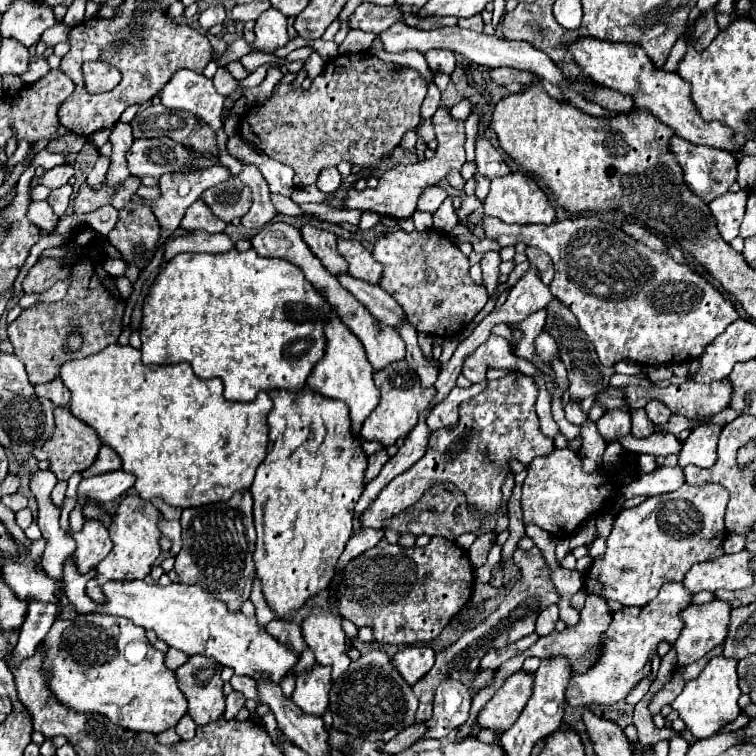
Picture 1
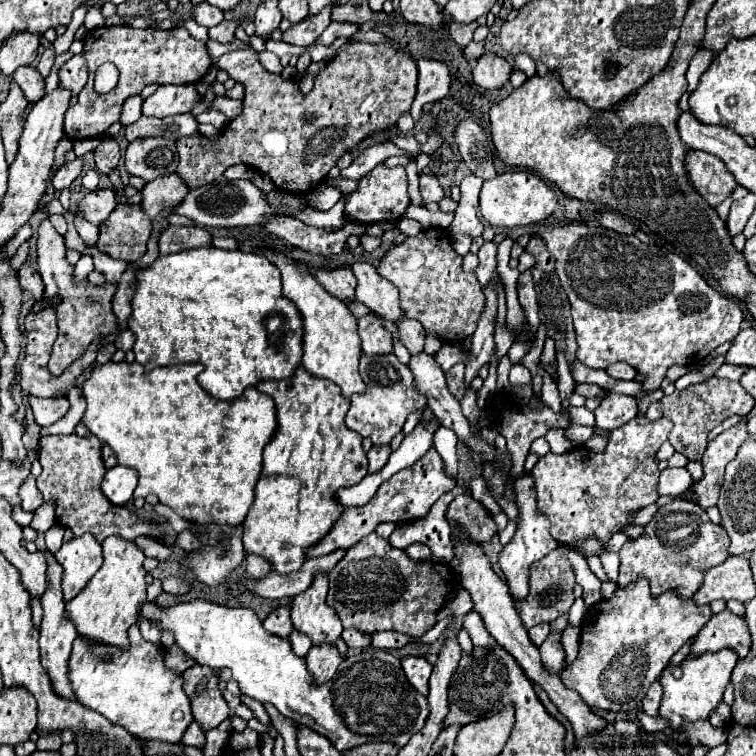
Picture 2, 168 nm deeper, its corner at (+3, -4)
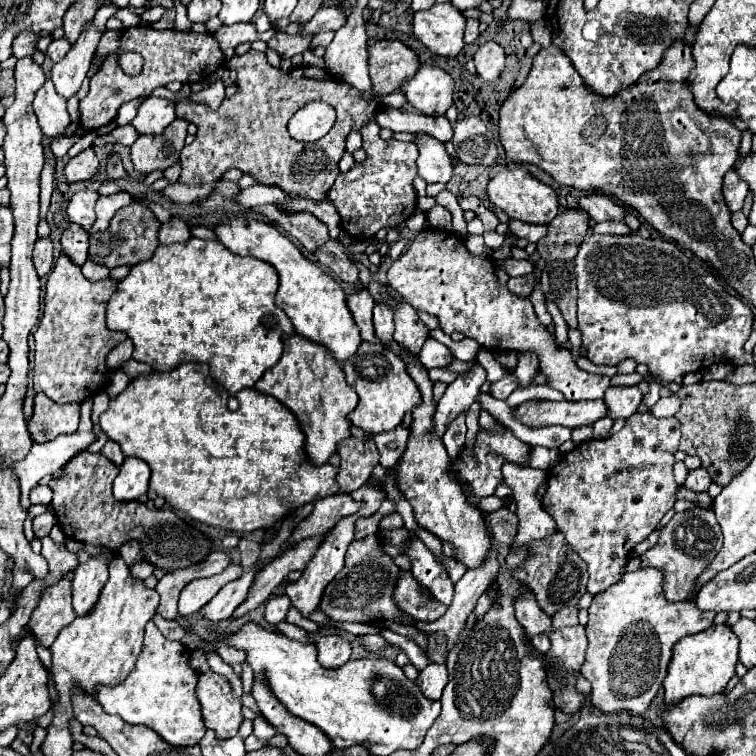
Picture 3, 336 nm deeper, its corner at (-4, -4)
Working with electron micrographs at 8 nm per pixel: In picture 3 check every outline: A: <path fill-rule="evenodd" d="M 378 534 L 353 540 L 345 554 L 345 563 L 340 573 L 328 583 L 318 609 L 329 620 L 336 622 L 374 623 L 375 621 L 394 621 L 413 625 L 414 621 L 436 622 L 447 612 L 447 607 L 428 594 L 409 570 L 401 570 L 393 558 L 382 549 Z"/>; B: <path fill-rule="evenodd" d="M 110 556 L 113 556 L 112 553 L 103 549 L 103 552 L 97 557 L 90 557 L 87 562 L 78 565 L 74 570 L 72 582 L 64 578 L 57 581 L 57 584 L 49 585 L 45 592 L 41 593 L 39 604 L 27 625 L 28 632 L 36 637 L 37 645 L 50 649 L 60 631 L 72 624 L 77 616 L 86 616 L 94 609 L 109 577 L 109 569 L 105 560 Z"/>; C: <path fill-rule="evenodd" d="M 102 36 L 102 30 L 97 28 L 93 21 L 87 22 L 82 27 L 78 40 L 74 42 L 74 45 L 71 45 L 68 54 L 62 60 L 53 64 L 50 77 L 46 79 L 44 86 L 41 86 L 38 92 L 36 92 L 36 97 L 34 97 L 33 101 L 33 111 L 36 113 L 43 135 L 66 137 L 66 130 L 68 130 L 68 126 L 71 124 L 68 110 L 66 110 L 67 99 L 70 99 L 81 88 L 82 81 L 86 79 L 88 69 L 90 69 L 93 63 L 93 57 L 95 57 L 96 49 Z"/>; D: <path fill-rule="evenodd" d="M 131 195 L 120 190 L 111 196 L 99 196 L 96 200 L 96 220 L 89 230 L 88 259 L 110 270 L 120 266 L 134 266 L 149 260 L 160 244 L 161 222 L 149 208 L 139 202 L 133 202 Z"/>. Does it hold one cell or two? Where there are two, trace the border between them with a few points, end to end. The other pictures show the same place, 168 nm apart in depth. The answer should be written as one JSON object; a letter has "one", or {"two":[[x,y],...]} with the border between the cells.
{"A":{"two":[[401,570],[393,587],[393,602],[415,620]]},"B":{"two":[[71,582],[71,604],[73,611],[77,615]]},"C":{"two":[[48,78],[51,80],[54,88],[66,99]]},"D":{"two":[[132,201],[123,205],[112,216],[104,230],[90,234]]}}

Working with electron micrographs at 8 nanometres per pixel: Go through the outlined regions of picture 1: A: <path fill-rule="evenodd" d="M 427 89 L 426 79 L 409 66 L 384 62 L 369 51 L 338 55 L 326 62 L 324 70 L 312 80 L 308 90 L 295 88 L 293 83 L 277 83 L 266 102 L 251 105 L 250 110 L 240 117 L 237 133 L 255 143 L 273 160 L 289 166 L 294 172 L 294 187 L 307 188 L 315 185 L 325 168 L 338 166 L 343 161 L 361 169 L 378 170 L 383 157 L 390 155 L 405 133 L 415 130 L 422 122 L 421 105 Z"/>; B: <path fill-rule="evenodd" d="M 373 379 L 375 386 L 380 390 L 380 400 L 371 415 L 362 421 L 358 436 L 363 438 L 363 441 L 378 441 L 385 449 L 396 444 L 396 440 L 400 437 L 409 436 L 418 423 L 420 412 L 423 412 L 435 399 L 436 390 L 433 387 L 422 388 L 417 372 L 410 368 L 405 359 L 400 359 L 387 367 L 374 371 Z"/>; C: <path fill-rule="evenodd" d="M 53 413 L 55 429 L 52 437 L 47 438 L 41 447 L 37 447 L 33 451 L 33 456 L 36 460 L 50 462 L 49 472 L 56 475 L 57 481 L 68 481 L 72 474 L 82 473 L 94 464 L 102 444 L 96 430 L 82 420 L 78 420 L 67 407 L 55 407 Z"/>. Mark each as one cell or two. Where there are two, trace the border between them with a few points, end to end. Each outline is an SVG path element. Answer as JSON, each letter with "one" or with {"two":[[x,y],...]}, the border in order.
{"A":"one","B":"one","C":"one"}

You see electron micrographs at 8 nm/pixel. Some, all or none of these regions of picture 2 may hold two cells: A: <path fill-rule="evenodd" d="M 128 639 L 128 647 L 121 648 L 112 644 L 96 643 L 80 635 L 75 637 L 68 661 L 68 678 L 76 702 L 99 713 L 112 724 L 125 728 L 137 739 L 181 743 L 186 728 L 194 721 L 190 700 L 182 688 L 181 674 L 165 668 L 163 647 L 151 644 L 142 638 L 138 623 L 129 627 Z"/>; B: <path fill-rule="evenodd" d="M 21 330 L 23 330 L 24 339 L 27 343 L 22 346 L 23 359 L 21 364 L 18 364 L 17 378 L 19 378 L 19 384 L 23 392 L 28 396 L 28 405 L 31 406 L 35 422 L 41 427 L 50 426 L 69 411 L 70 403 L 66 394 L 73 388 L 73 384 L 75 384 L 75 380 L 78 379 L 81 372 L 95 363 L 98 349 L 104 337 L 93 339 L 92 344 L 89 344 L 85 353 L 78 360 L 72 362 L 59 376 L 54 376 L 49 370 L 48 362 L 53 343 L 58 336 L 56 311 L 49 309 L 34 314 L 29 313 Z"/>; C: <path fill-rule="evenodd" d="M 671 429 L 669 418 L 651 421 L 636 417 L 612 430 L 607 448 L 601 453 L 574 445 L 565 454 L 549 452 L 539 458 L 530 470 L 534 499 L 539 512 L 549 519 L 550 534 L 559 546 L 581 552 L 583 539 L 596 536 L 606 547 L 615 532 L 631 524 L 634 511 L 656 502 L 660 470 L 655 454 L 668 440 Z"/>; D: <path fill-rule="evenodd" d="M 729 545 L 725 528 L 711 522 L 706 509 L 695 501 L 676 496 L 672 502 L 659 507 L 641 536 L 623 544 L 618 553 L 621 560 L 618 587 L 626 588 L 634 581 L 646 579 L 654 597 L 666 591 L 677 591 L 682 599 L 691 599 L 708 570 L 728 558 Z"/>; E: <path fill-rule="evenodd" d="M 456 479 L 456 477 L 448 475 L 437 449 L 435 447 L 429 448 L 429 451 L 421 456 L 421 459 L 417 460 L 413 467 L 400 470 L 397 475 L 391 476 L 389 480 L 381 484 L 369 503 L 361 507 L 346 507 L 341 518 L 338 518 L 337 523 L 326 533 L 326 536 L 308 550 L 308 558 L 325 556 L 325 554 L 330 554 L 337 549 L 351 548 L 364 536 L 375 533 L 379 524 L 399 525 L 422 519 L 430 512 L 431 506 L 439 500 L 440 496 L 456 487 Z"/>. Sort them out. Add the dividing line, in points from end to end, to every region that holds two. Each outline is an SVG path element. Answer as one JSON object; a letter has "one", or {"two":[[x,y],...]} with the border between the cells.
{"A":"one","B":{"two":[[28,396],[48,397],[59,394],[65,396]]},"C":"one","D":"one","E":"one"}

